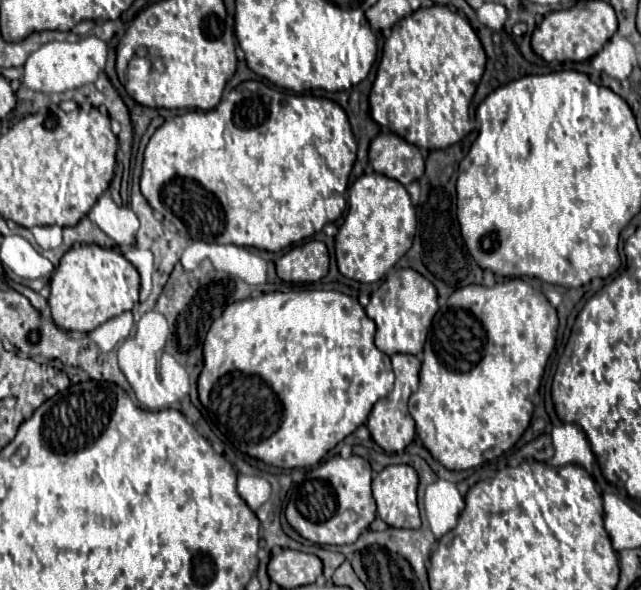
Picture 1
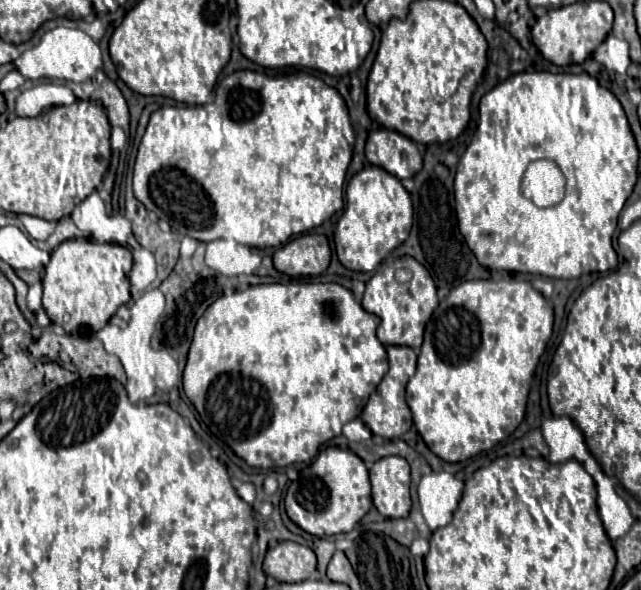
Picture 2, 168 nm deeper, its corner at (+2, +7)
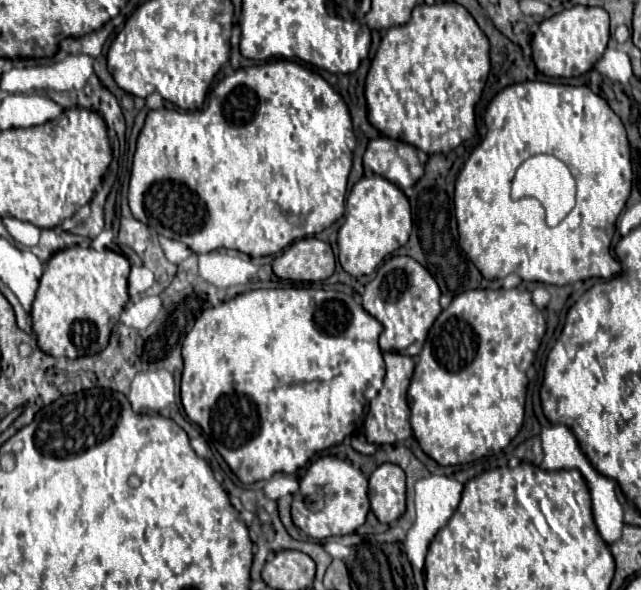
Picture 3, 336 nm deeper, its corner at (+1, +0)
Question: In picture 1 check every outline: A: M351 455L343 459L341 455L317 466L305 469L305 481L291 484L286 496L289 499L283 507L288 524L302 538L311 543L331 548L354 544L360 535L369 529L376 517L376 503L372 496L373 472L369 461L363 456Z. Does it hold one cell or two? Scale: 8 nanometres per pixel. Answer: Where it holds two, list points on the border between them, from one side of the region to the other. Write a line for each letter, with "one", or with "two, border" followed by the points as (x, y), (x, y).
A: one

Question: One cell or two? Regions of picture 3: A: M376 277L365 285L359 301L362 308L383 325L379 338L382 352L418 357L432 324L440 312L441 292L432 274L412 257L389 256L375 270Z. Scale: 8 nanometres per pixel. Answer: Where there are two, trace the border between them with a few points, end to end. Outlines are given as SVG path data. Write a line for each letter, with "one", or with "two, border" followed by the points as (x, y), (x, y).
A: one

